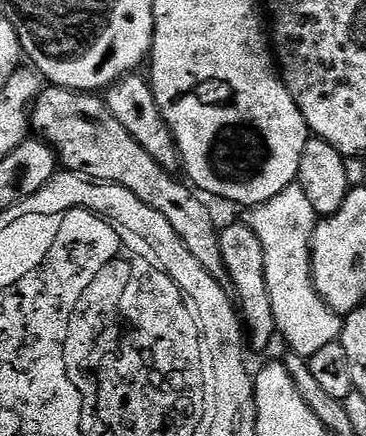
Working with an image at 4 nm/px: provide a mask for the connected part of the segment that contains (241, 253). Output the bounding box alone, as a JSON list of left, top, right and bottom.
[219,223,277,352]

